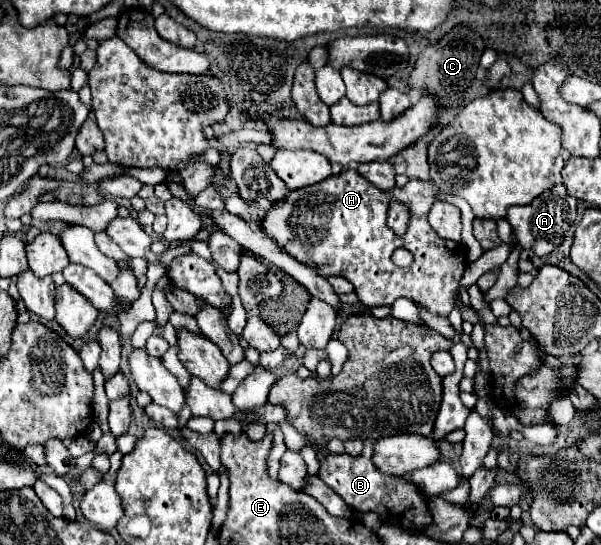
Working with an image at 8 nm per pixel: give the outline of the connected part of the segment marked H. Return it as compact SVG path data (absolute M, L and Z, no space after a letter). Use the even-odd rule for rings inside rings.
M347 170L341 172L339 176L331 176L325 182L319 182L317 186L307 186L305 190L293 190L289 192L289 198L285 202L277 202L273 210L263 220L263 230L269 232L295 260L301 264L307 264L315 268L321 276L343 276L355 286L355 294L365 306L391 306L397 298L409 298L417 306L423 306L435 316L449 316L455 306L461 308L463 320L477 324L479 316L471 306L463 306L463 302L457 296L457 288L461 284L467 258L465 258L465 246L461 242L445 242L435 234L435 230L427 222L427 212L429 206L435 202L435 186L433 182L423 182L423 180L409 180L403 186L403 196L401 202L411 206L411 222L409 228L403 236L395 236L389 226L385 224L387 220L387 206L393 196L385 196L383 190L377 186L369 184L365 178L357 174L357 170ZM323 212L331 212L331 218L327 222L327 232L323 236ZM395 248L407 248L413 254L413 266L409 268L399 268L391 262L391 254Z

